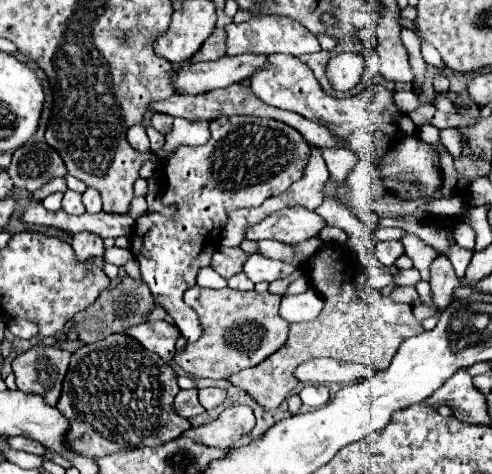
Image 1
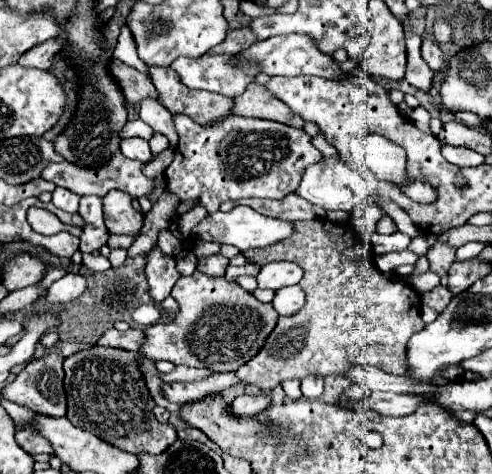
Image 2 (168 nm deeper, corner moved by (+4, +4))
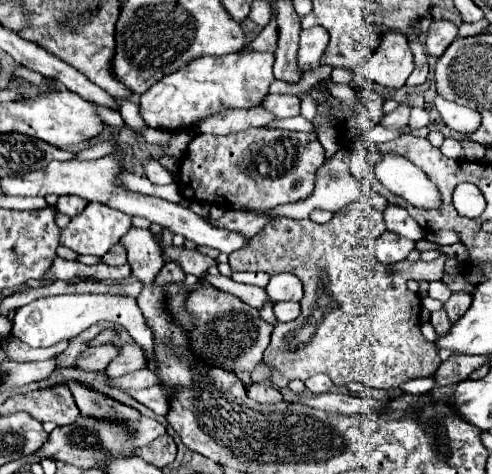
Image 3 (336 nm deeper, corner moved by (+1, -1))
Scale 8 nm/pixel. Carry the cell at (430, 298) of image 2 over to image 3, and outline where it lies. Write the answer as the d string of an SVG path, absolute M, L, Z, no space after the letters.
M445 310L433 312L433 314L431 314L431 324L433 324L433 328L435 328L437 336L445 336L445 334L447 334L447 330L451 328L449 318L447 318L447 312L445 312Z

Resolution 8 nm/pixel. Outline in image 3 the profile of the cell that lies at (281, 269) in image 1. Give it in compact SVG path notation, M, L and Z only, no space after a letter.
M275 274L267 284L267 294L271 302L285 302L293 300L299 302L303 298L303 286L297 276L293 274Z

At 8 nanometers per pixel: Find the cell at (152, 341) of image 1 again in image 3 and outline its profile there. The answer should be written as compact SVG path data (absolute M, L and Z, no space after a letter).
M89 346L75 362L75 368L83 370L83 372L103 372L107 368L107 364L111 362L111 358L115 358L117 348L115 346Z

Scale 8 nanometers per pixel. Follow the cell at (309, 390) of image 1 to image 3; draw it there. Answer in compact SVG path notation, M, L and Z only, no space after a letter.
M323 374L311 376L311 378L305 382L305 386L307 386L309 392L313 392L313 394L323 394L323 392L329 392L329 390L333 388L331 378L329 378L329 376L323 376Z

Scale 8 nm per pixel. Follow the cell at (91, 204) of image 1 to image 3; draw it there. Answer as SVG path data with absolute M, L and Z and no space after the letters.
M91 202L61 228L59 242L77 254L103 256L131 228L131 216L101 202Z

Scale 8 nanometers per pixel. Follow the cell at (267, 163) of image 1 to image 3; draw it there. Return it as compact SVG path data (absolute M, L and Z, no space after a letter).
M249 128L227 136L199 134L183 156L179 188L191 202L275 208L311 196L315 174L323 162L325 150L315 132Z

